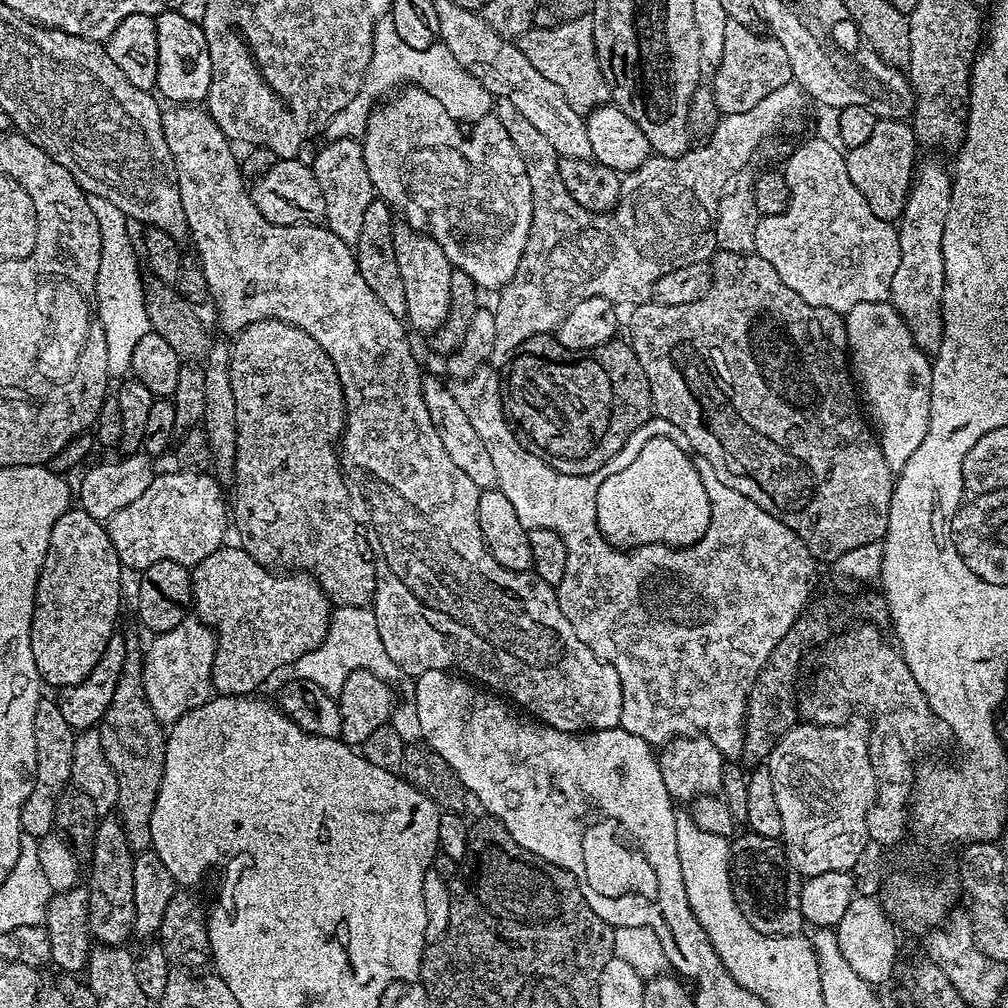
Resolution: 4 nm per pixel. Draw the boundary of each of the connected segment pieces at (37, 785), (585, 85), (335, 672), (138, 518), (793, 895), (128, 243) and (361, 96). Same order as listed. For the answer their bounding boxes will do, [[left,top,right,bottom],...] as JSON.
[[20,698,77,837],[518,15,612,114],[294,606,414,697],[106,470,230,570],[731,831,805,936],[88,193,152,378],[324,15,494,140]]

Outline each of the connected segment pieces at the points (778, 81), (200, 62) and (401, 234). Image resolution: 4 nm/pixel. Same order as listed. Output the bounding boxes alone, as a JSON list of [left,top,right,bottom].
[[710,19,793,116],[155,10,212,105],[394,222,451,334]]

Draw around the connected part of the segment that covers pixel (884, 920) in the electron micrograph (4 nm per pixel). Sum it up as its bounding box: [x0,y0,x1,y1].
[835,894,898,986]

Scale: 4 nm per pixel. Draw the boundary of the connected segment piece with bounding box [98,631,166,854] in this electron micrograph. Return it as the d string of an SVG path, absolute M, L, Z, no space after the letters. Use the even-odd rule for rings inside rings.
M125 631L123 638L124 665L114 686L114 698L110 698L110 706L106 706L106 714L100 720L98 731L106 762L110 762L110 770L114 770L118 778L115 811L126 834L126 842L137 854L152 847L150 814L154 814L158 786L162 786L162 770L166 762L166 728L146 702L142 644L140 648L140 640L132 632Z

